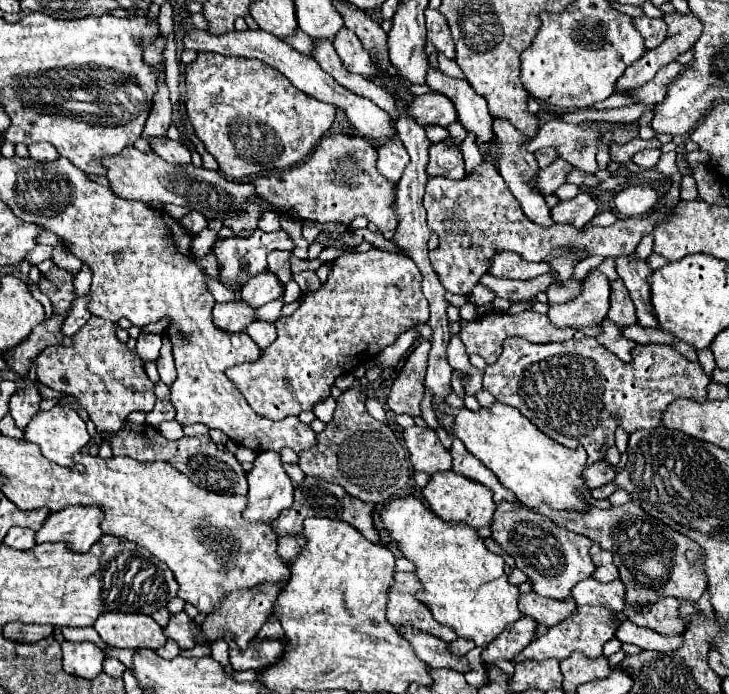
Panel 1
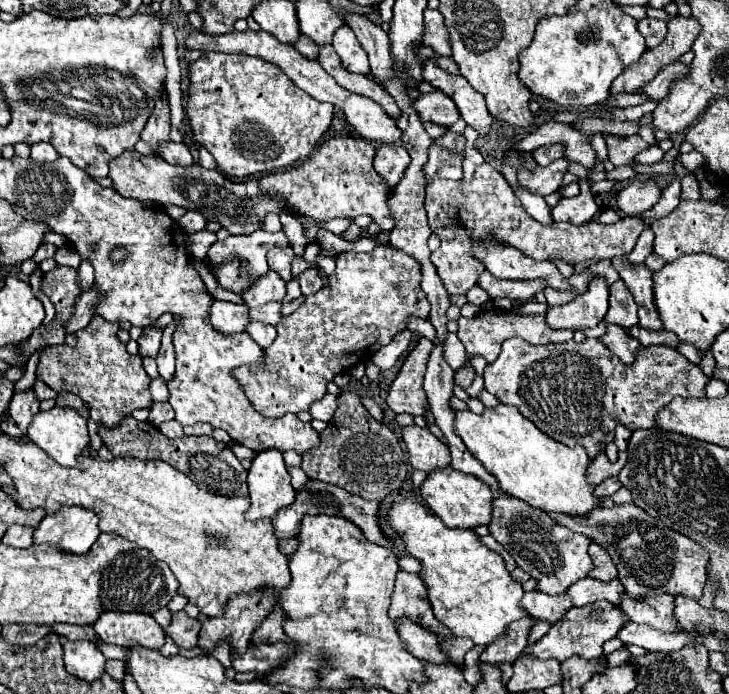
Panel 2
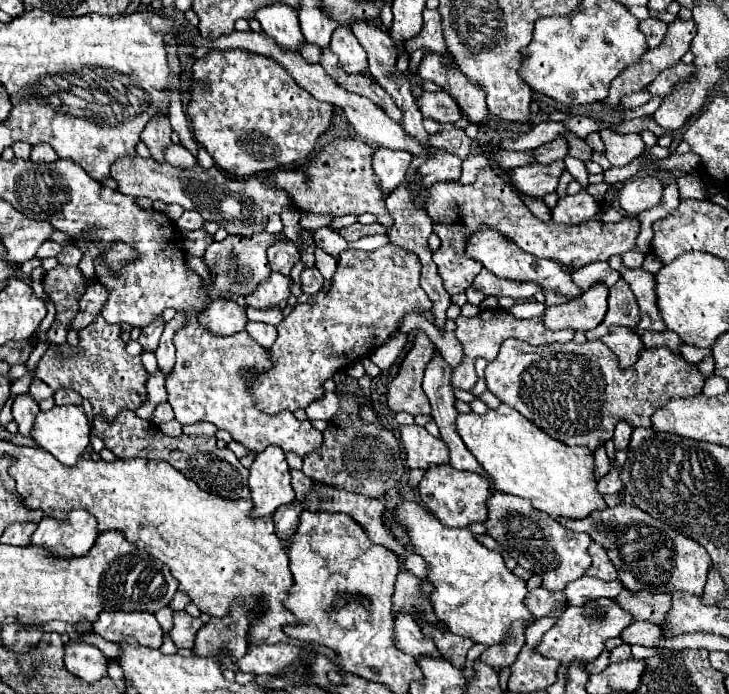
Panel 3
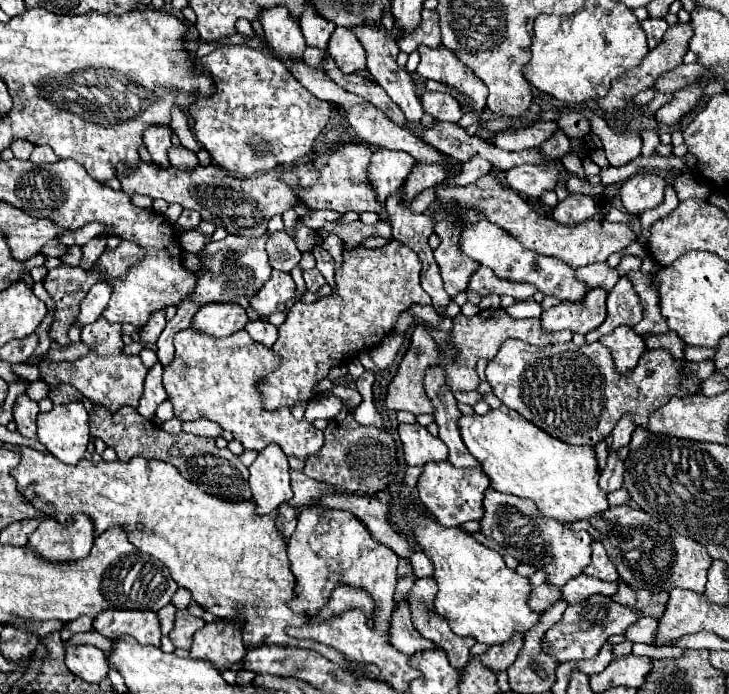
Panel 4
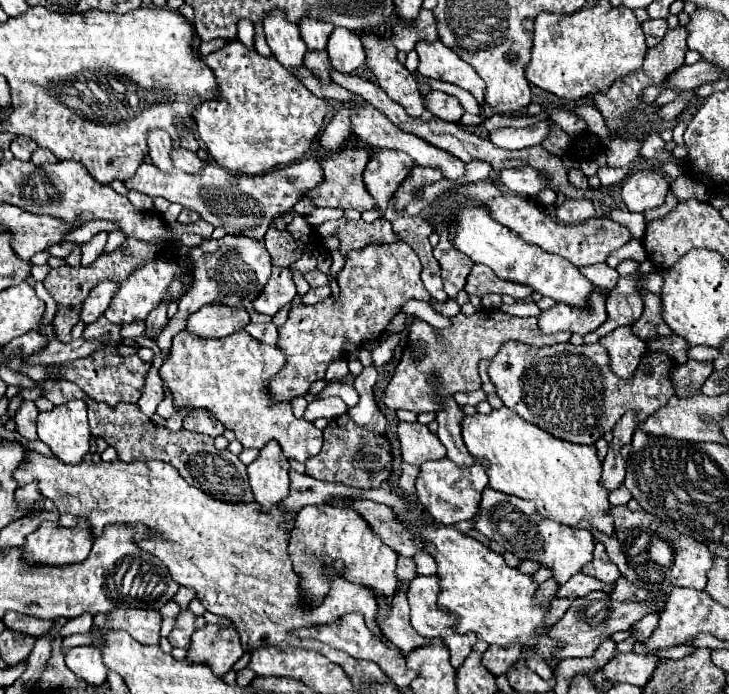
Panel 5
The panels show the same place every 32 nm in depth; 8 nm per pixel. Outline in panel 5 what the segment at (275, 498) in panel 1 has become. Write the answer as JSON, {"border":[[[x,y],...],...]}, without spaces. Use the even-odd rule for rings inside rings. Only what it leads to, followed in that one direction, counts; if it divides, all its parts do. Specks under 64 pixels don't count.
{"border":[[[276,440],[264,444],[258,458],[248,466],[252,492],[262,510],[270,510],[276,502],[288,496],[290,464]]]}

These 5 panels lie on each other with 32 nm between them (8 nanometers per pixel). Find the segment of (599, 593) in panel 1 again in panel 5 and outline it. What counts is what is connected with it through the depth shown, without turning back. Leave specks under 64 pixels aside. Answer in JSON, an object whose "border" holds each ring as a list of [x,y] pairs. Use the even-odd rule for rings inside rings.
{"border":[[[578,572],[576,576],[572,576],[566,584],[558,586],[558,596],[568,596],[568,598],[576,598],[576,596],[586,596],[592,590],[604,590],[610,592],[612,584],[600,584],[600,580],[590,578],[582,572]]]}

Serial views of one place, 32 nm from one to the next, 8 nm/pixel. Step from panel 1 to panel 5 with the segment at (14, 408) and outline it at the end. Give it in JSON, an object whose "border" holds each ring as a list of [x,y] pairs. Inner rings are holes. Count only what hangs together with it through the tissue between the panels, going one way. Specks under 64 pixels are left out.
{"border":[[[22,402],[20,410],[16,412],[16,424],[18,424],[18,434],[26,440],[36,440],[36,422],[34,418],[38,416],[38,408],[34,402]]]}

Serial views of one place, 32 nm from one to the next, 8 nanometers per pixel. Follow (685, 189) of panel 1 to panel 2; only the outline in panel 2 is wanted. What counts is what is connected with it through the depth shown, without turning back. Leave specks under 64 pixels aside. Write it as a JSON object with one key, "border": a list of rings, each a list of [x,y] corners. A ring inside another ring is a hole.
{"border":[[[686,174],[682,180],[682,200],[702,200],[700,196],[700,184],[694,174]]]}

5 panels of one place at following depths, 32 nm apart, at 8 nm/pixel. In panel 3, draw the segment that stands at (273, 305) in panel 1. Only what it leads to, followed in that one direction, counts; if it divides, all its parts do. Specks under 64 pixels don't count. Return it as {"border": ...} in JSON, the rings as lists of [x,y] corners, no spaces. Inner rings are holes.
{"border":[[[274,306],[274,308],[268,308],[266,310],[258,310],[248,307],[246,309],[246,314],[249,321],[264,322],[272,324],[273,326],[278,326],[278,324],[280,324],[284,319],[284,315],[278,306]]]}

